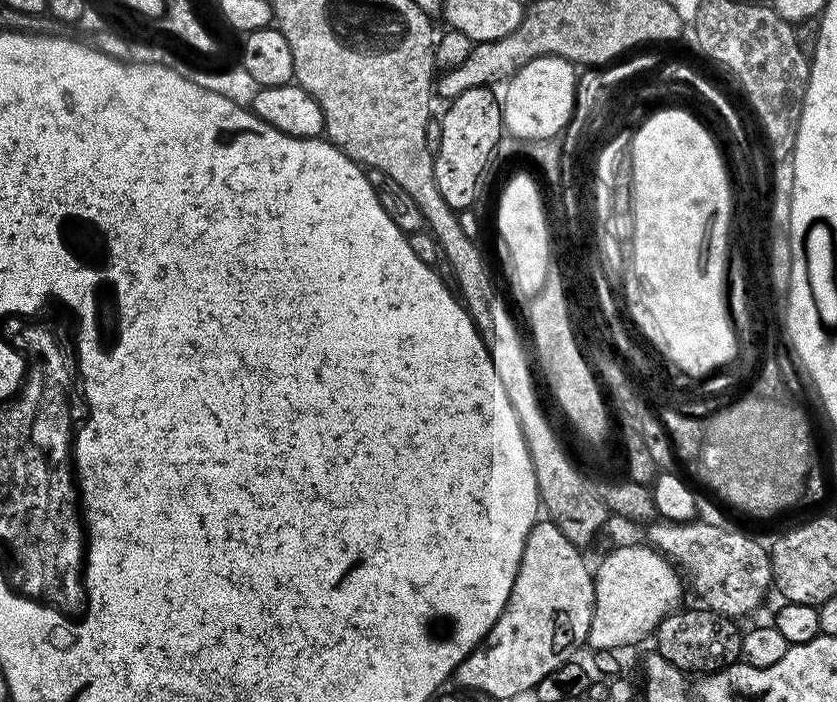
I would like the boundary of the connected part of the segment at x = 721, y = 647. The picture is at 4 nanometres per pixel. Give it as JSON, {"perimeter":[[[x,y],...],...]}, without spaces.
{"perimeter":[[[700,608],[696,610],[677,610],[669,615],[659,624],[654,633],[654,644],[656,651],[674,667],[683,672],[696,672],[695,674],[706,674],[710,671],[723,667],[725,664],[734,664],[741,659],[743,631],[738,630],[737,624],[731,617],[718,615],[708,609]]]}

